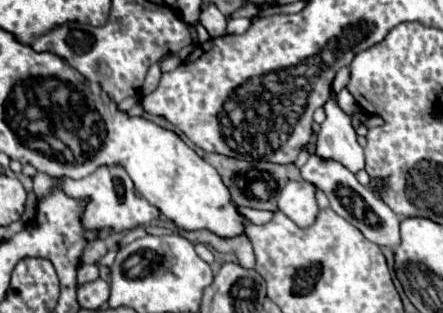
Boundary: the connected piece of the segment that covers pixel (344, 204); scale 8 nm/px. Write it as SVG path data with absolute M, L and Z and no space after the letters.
M312 154L308 158L308 162L300 168L300 174L306 182L312 182L316 188L320 188L328 196L330 208L338 216L348 220L352 226L356 226L370 242L374 242L378 246L388 246L388 248L394 248L396 244L400 244L400 216L396 216L384 204L382 198L372 196L372 192L368 188L364 188L356 180L356 176L348 168L344 168L340 162Z

